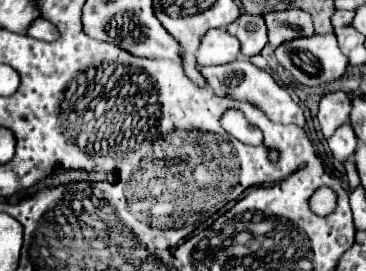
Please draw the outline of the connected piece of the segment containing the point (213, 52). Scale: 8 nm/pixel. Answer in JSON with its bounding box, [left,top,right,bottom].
[196,29,240,67]

